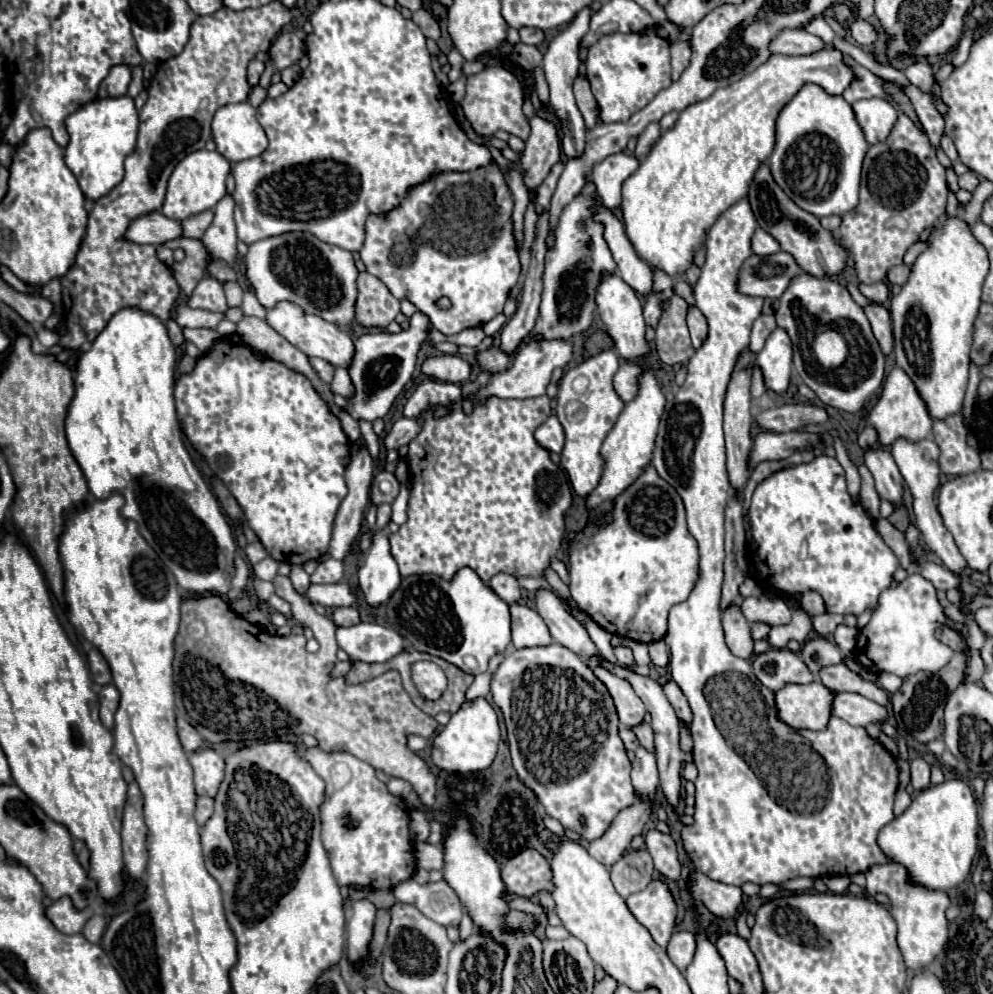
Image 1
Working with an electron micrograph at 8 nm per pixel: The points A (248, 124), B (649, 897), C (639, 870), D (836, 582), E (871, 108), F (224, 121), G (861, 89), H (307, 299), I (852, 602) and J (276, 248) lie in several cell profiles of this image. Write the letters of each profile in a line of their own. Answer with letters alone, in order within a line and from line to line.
A F
B
C
D I
E
G
H J

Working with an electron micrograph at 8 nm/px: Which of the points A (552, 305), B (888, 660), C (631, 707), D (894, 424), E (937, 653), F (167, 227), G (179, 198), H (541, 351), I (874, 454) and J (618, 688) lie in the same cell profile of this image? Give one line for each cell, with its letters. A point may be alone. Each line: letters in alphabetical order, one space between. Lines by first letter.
A
B E
C J
D
F
G
H
I

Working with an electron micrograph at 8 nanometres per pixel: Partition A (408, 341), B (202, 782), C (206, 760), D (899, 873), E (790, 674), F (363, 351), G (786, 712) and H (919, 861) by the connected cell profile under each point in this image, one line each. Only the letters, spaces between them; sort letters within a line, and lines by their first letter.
A F
B C
D
E
G
H

